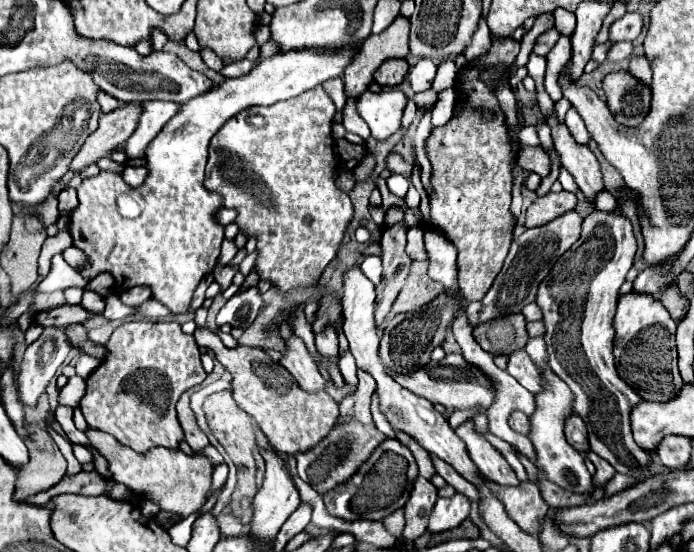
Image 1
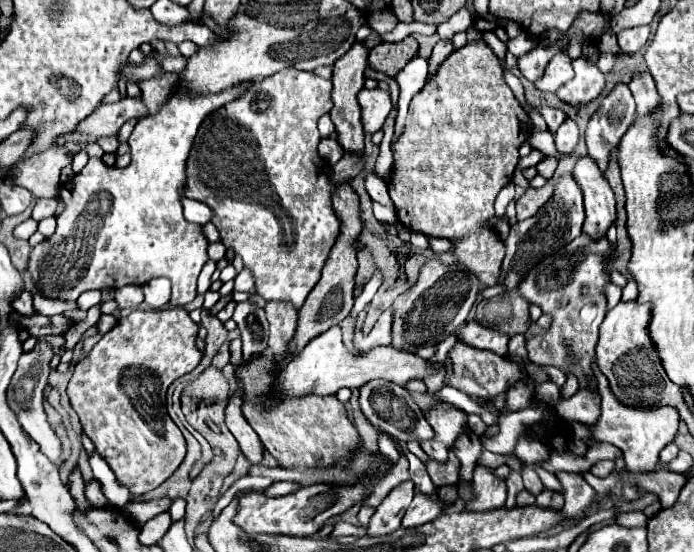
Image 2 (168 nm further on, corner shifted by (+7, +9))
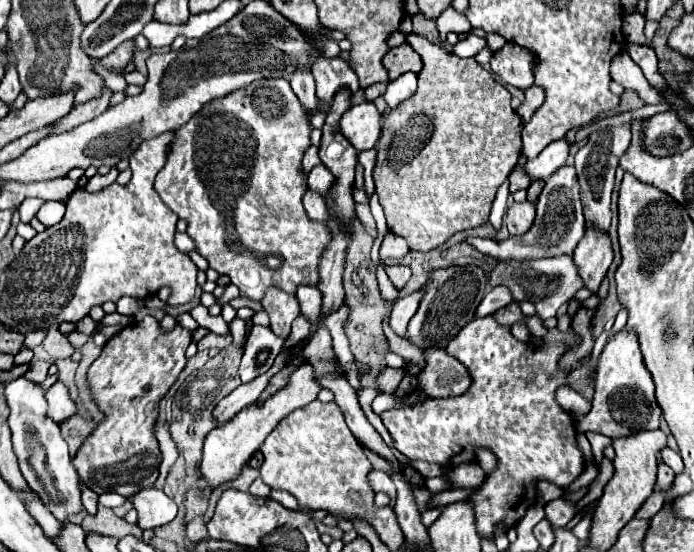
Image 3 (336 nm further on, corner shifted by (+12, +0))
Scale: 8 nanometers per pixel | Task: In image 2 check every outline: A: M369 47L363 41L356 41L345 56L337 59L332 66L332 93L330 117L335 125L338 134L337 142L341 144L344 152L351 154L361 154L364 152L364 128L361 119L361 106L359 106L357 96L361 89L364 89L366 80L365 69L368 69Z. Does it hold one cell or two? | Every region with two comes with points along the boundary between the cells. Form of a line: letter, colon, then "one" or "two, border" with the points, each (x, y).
A: one

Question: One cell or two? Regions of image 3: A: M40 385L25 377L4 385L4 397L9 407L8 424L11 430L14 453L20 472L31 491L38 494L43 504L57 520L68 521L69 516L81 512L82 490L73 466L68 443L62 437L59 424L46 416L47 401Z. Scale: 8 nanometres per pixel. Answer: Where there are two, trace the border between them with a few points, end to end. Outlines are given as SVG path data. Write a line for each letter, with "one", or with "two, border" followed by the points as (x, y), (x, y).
A: one

